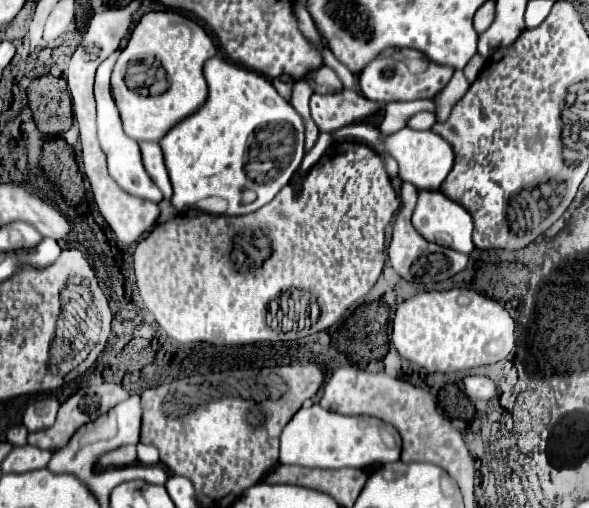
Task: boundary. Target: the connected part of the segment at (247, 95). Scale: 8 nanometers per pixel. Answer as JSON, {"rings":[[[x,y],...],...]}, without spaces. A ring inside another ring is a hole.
{"rings":[[[213,56],[205,62],[203,74],[209,82],[207,102],[193,116],[173,126],[159,142],[173,182],[171,204],[177,210],[187,210],[203,198],[217,196],[229,202],[231,216],[251,214],[271,202],[299,168],[305,144],[303,118],[255,70]],[[243,190],[253,190],[257,200],[241,204],[239,194]]]}

